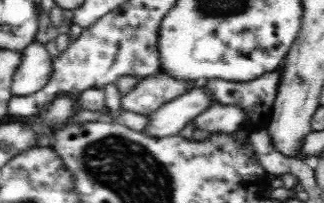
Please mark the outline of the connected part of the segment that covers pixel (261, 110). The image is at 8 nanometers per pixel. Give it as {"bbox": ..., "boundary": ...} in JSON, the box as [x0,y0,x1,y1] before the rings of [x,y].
{"bbox":[199,62,283,134],"boundary":[[[283,62],[280,67],[276,68],[275,71],[264,73],[254,80],[242,82],[222,79],[202,79],[199,82],[199,87],[200,89],[204,89],[204,91],[210,95],[212,104],[234,106],[244,109],[244,123],[241,129],[245,133],[249,134],[260,132],[260,130],[266,128],[267,121],[272,114],[271,110],[273,108],[275,96],[278,94],[278,85],[280,84],[282,67]]]}

